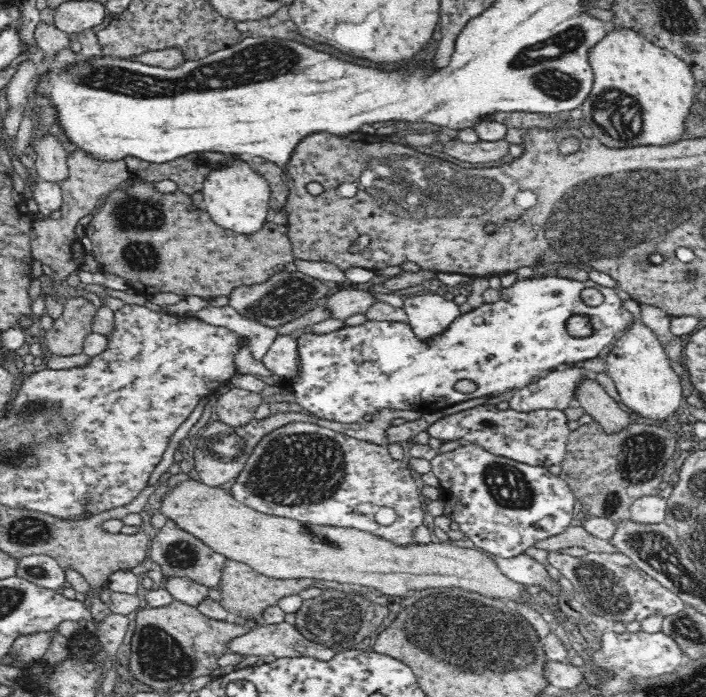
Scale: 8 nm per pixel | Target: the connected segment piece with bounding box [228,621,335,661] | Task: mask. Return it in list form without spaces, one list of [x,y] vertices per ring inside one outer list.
[[[285,621],[280,624],[255,624],[251,632],[230,641],[228,650],[258,657],[274,656],[316,658],[320,661],[330,660],[334,650],[305,640],[294,626]]]

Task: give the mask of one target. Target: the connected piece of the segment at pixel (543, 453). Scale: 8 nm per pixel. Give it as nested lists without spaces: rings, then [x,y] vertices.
[[[478,405],[447,415],[431,424],[427,431],[442,443],[458,441],[460,444],[473,444],[494,456],[546,468],[562,462],[571,433],[562,410],[540,409],[523,413],[512,408],[501,410],[496,405]]]

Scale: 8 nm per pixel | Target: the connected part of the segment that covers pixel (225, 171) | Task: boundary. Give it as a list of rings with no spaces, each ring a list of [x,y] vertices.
[[[232,155],[219,167],[204,177],[202,206],[210,213],[211,220],[222,228],[235,233],[252,234],[266,222],[271,188],[266,178],[252,169],[248,158]]]

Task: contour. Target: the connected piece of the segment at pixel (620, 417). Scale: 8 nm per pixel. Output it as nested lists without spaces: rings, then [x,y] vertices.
[[[595,379],[584,380],[576,390],[576,401],[584,412],[599,422],[606,434],[616,434],[637,421],[620,409],[618,401],[610,397]]]

